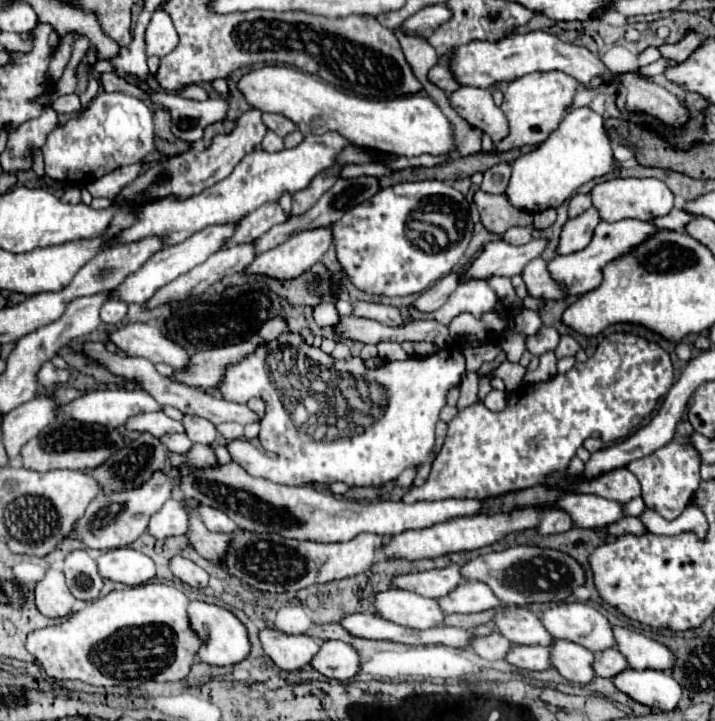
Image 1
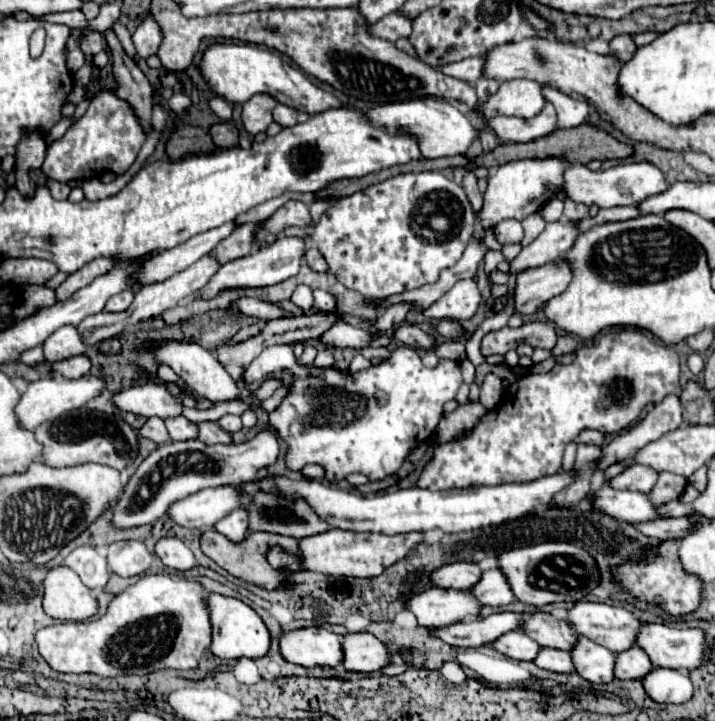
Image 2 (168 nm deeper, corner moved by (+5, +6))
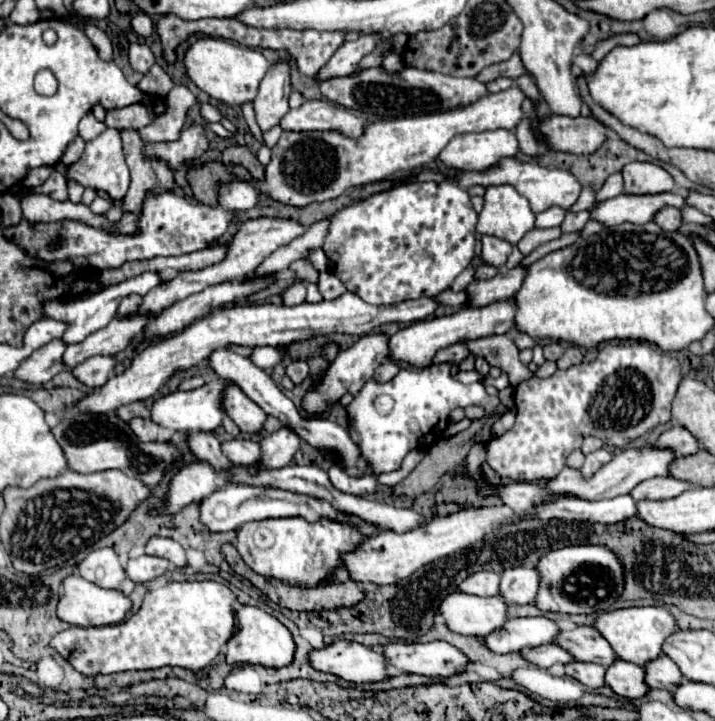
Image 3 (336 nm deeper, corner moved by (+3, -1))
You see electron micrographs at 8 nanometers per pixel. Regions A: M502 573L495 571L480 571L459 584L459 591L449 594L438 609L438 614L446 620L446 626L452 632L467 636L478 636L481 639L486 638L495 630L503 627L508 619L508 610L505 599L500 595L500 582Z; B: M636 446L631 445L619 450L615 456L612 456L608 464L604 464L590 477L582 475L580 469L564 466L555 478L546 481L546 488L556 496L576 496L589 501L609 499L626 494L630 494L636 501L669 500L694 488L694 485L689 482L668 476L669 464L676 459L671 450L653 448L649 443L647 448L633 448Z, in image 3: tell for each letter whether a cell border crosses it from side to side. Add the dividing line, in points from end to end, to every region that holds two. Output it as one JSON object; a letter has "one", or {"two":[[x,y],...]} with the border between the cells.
{"A":{"two":[[459,591],[481,596],[500,595]]},"B":{"two":[[667,475],[644,479],[630,493]]}}

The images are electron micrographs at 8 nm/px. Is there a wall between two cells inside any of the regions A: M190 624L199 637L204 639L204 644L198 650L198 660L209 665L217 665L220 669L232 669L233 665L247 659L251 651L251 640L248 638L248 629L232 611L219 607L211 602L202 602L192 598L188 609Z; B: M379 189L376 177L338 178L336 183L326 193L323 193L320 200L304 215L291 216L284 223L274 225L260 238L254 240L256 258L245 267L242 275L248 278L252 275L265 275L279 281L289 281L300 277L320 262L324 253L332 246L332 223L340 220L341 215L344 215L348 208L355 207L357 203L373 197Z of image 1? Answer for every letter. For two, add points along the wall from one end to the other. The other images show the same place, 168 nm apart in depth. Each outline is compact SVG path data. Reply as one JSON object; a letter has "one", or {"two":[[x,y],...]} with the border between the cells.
{"A":"one","B":{"two":[[330,227],[319,226],[315,229],[296,232],[275,246],[257,254]]}}

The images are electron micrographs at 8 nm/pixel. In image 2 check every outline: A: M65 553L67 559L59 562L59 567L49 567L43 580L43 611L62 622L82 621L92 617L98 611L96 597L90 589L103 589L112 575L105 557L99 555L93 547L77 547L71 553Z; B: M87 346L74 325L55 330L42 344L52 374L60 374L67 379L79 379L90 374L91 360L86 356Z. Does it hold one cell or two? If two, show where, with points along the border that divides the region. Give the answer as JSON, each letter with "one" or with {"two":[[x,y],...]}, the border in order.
{"A":{"two":[[62,561],[79,577],[80,581],[89,590]]},"B":{"two":[[85,355],[70,356],[50,364]]}}

